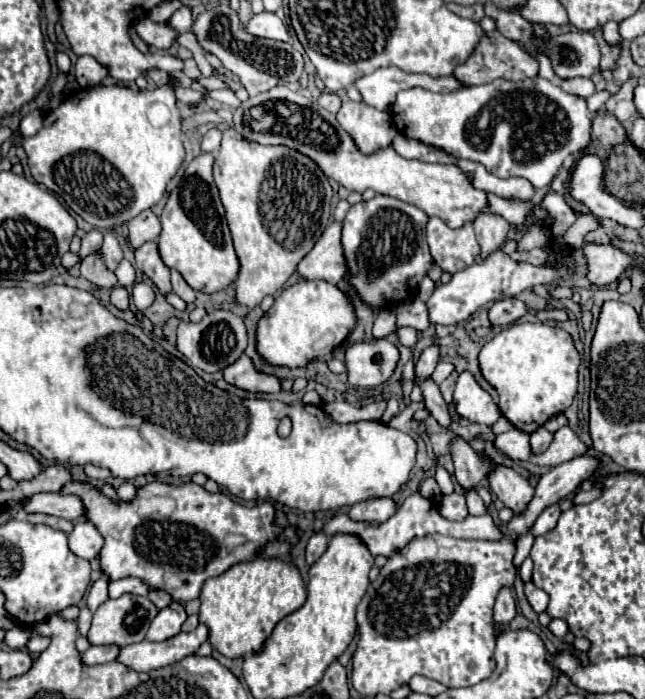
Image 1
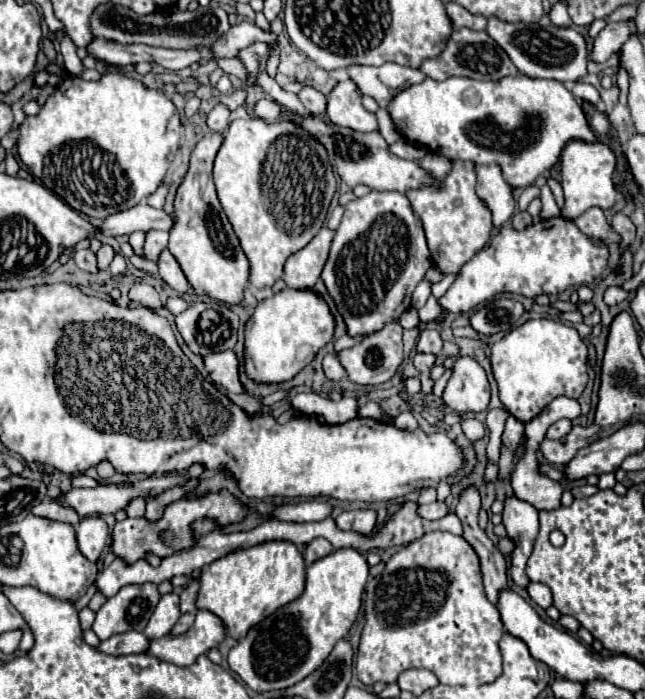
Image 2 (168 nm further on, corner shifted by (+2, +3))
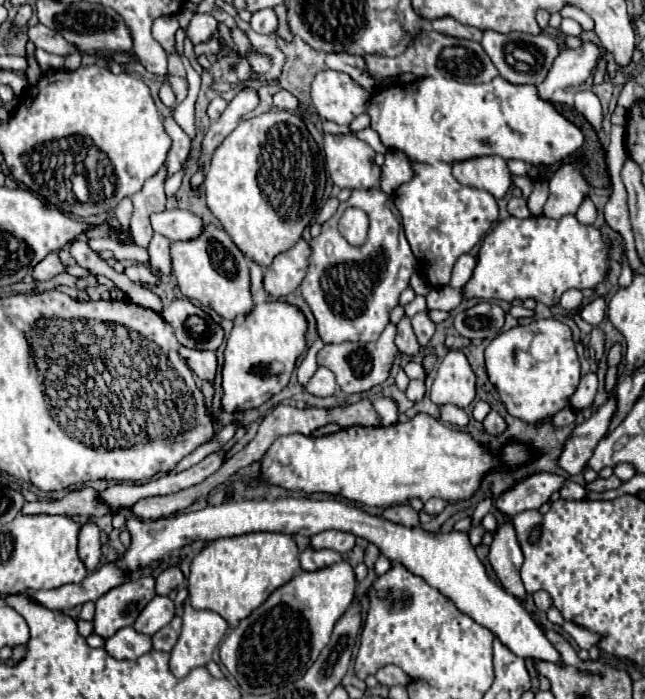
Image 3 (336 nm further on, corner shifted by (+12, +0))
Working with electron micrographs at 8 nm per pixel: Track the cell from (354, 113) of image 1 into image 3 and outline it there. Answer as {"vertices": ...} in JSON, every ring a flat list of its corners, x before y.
{"vertices":[[326,69,312,81,312,105,322,119,350,125,366,111,370,95,346,73]]}

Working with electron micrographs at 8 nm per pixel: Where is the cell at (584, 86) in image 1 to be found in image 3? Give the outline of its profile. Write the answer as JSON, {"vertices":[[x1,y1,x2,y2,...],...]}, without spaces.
{"vertices":[[578,91,574,95,574,107,590,121,590,125,598,131,602,127,602,111,600,101,592,91]]}

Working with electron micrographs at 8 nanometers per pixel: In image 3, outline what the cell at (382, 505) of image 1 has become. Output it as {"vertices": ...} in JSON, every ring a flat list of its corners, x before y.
{"vertices":[[322,531,312,537,310,545,314,549,334,549,338,553,348,553,356,543,354,535,348,535,346,531]]}

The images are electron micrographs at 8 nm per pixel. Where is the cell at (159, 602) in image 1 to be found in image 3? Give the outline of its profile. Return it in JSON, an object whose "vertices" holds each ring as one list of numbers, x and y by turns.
{"vertices":[[168,567,156,577,156,595,168,595,172,589,184,583,184,575,178,567]]}

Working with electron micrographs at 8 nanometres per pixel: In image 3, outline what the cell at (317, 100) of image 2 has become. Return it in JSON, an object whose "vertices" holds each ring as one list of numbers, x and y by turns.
{"vertices":[[278,91,276,95,274,95,274,105,278,107,278,109,286,109,286,111,296,111,298,109,298,99,290,93,290,91]]}

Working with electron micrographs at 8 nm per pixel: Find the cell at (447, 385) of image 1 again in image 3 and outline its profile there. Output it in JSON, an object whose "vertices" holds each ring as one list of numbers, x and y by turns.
{"vertices":[[410,381,408,389,406,389,406,397,408,397,410,401,414,401,414,403,416,403,416,401,422,401,424,393,426,393,424,381]]}

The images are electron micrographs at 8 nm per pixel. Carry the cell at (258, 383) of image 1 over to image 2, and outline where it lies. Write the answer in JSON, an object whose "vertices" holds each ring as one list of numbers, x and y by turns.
{"vertices":[[232,350,214,352,214,354,204,356,204,366,214,384,220,384,228,392,244,394,244,388,238,380,238,360]]}

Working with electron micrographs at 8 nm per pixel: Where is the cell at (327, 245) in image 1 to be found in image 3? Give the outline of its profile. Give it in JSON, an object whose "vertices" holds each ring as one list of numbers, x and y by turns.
{"vertices":[[300,239,292,249,280,253,266,269,264,275,266,293,278,299,300,287,308,269,310,255,312,255,312,247,308,247,308,241,304,239]]}

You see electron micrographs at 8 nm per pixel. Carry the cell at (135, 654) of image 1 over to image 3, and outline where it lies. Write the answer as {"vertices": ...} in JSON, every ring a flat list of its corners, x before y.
{"vertices":[[188,603,184,607,182,633,170,651,170,671,176,677,188,675,194,667,204,667,222,637,226,635,226,621,214,611,196,611]]}

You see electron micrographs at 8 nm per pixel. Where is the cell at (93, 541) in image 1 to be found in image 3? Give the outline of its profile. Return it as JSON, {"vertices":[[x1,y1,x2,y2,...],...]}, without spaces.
{"vertices":[[86,523,78,533,78,555,88,571,94,571,100,563,100,529,96,523]]}

